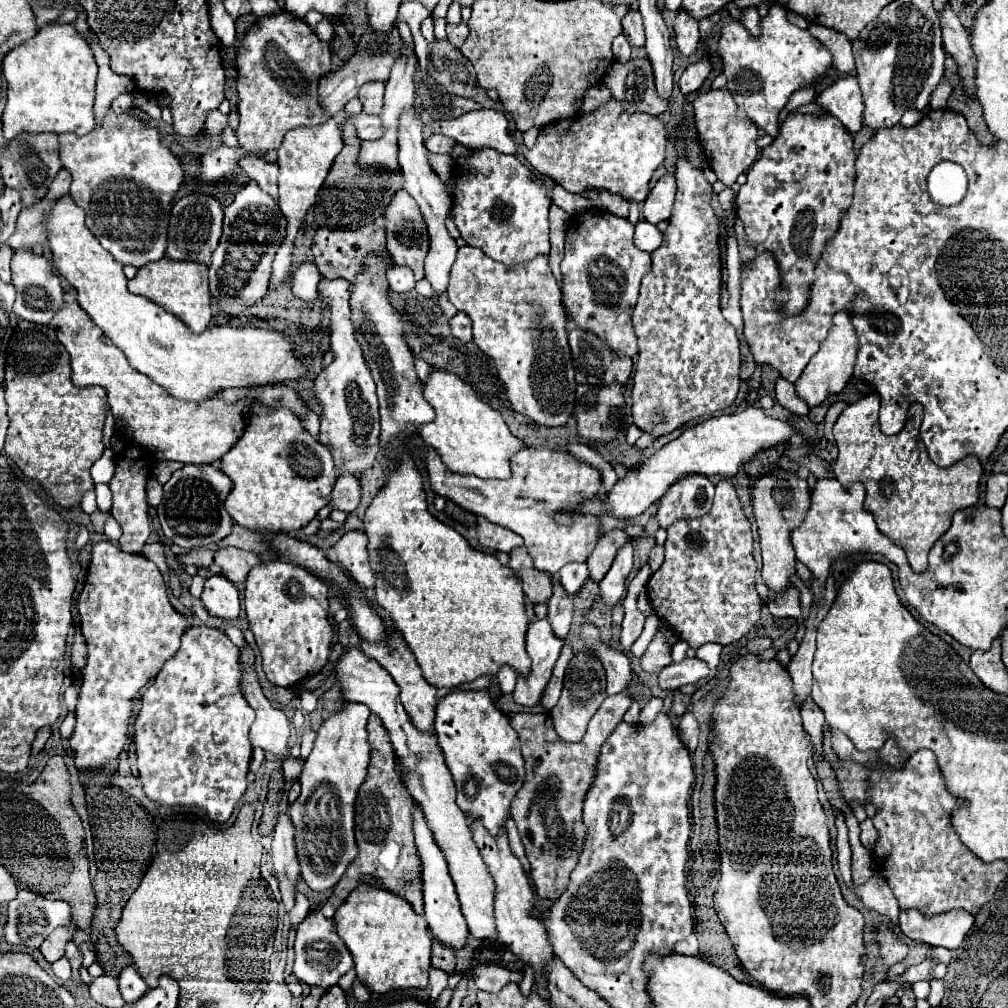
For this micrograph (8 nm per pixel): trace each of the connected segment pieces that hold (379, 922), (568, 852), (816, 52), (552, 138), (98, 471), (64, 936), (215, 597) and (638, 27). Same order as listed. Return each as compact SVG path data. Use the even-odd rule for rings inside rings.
M361 883L345 901L347 903L335 911L333 921L339 937L353 955L357 979L363 981L369 991L377 993L427 987L427 971L431 967L431 935L425 917L417 915L399 895L365 883Z
M625 693L605 697L599 711L595 713L591 723L587 725L587 733L581 739L581 743L563 743L555 735L549 713L515 713L511 717L511 727L517 731L517 735L521 739L521 751L523 751L523 759L525 759L525 783L511 803L511 815L517 823L521 841L525 845L527 859L531 863L531 879L535 883L539 897L547 897L553 901L559 897L559 891L563 891L569 883L569 873L575 869L575 863L579 859L579 851L583 851L583 819L581 819L583 799L585 799L585 795L593 783L595 763L597 763L597 755L601 751L601 743L615 729L615 725L623 719L631 701L633 699L627 699ZM549 787L557 797L549 797Z
M779 3L771 5L767 17L761 19L761 35L757 37L749 35L745 25L737 19L723 25L719 37L719 59L723 63L723 75L727 77L727 89L735 97L737 107L771 137L777 135L777 115L789 95L811 85L831 63L831 53L811 37L809 31L789 23L785 13L785 7Z
M609 99L605 107L591 115L575 115L549 125L537 137L535 147L523 147L523 153L537 173L551 177L571 193L595 187L619 193L627 201L643 201L643 191L647 191L653 171L665 161L665 149L667 131L657 117L645 113L627 115L621 103Z
M105 449L101 459L95 461L91 467L91 477L95 483L109 483L109 479L115 475L115 453L111 449Z
M71 921L71 931L67 931L67 929L55 929L45 941L43 941L43 945L39 947L39 951L43 953L43 957L49 961L49 963L53 963L53 961L57 961L63 953L65 953L65 943L73 937L73 933L75 933L75 923Z
M213 575L205 581L201 601L203 601L205 609L209 611L209 615L229 619L229 621L237 619L237 615L241 611L237 587L223 575Z
M627 11L627 15L623 17L623 31L629 35L633 47L643 47L643 19L639 19L639 11Z

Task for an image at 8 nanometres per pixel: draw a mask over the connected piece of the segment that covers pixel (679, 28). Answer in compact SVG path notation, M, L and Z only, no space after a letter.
M679 11L673 29L675 29L675 41L679 51L683 55L693 55L699 43L699 23L687 11Z

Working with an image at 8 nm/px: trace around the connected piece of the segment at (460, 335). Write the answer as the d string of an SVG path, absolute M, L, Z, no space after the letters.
M457 313L451 321L451 331L457 339L461 339L463 343L469 343L471 341L471 319L467 317L467 313Z

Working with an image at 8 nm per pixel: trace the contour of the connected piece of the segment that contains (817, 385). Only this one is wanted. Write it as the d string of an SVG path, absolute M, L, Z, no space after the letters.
M839 311L833 319L833 329L829 331L827 339L821 343L821 349L817 351L817 355L807 363L807 367L803 369L801 377L795 383L795 391L797 395L809 405L809 407L817 407L819 403L823 403L829 395L839 393L849 377L853 375L853 365L855 365L855 353L857 353L857 339L855 339L855 331L849 323L847 311Z

